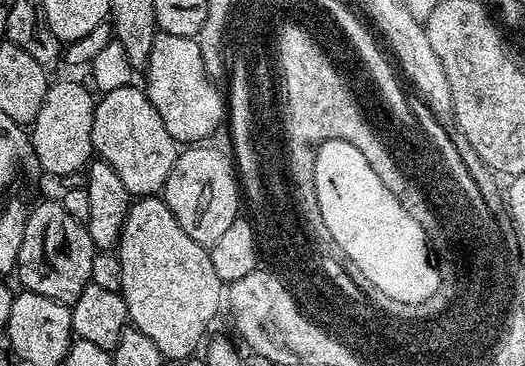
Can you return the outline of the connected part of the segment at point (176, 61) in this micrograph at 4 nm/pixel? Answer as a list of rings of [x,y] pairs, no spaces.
[[[159,32],[155,36],[154,42],[152,43],[152,51],[148,55],[148,63],[144,70],[144,76],[146,76],[146,82],[144,82],[144,88],[148,99],[152,103],[152,107],[156,107],[156,111],[160,111],[160,119],[164,119],[164,127],[168,127],[168,135],[172,135],[174,140],[179,143],[202,143],[205,137],[210,137],[218,129],[218,124],[223,124],[224,118],[228,113],[228,105],[224,100],[224,93],[217,89],[215,78],[210,77],[206,74],[206,68],[204,67],[204,59],[200,55],[200,47],[198,46],[197,40],[193,37],[181,37],[180,35],[168,35],[167,33]]]

